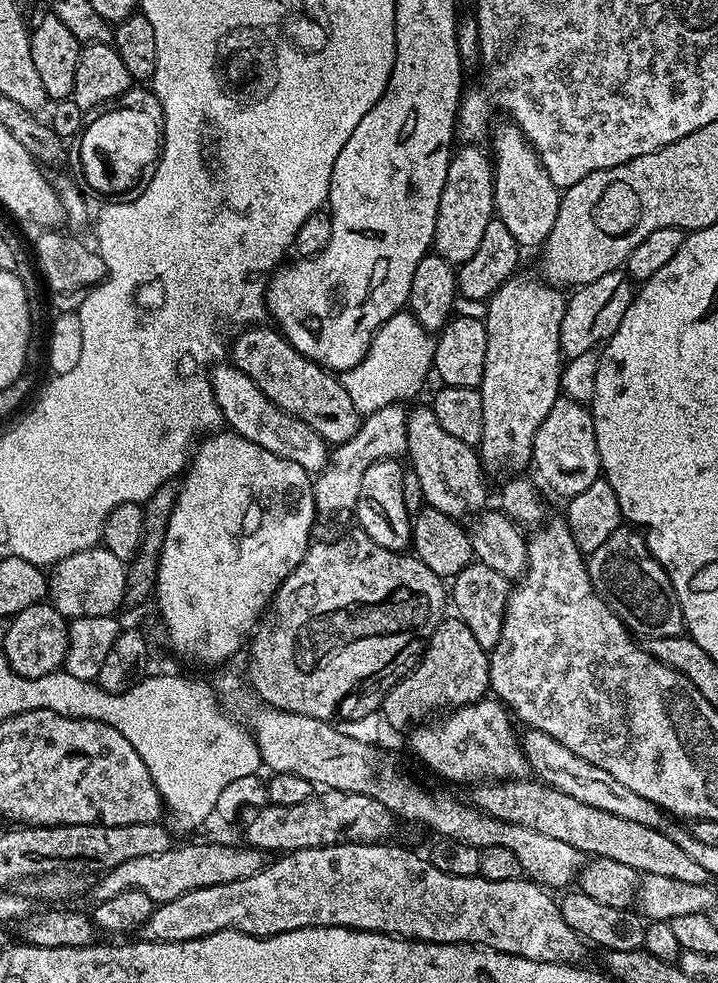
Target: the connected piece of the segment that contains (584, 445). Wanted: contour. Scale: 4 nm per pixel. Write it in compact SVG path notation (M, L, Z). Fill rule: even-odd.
M567 398L556 400L554 406L550 406L550 414L542 418L538 434L534 434L532 464L544 479L543 487L548 487L563 498L582 494L582 490L590 487L590 482L601 479L600 455L591 411L585 405Z

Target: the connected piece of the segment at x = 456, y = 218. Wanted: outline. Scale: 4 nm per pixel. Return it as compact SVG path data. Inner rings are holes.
M480 146L460 147L453 151L452 161L448 163L446 186L442 186L442 198L438 202L438 218L432 239L435 255L446 258L454 266L464 264L473 256L474 250L478 250L478 237L494 219L493 163Z

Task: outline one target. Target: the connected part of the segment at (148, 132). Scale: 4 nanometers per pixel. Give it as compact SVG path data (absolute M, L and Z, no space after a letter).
M133 86L91 116L92 120L83 121L78 135L80 172L98 195L105 196L105 201L133 200L154 178L156 163L160 161L164 115L158 98L147 87Z

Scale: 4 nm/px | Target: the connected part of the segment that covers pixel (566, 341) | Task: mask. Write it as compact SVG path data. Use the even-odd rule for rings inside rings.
M617 270L594 278L594 282L579 285L567 297L562 314L560 331L560 350L568 360L578 358L597 346L603 345L618 330L634 295L634 284L627 271ZM573 295L573 296L572 296ZM597 344L597 346L595 345Z

